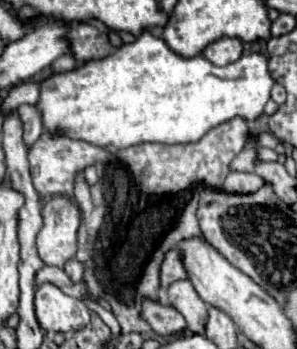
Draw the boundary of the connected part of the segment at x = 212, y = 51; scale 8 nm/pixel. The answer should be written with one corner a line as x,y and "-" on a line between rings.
222,37
214,43
210,43
202,55
204,55
204,59
208,59
214,65
232,63
232,61
240,59
240,55
242,55
242,41
232,39
232,37

